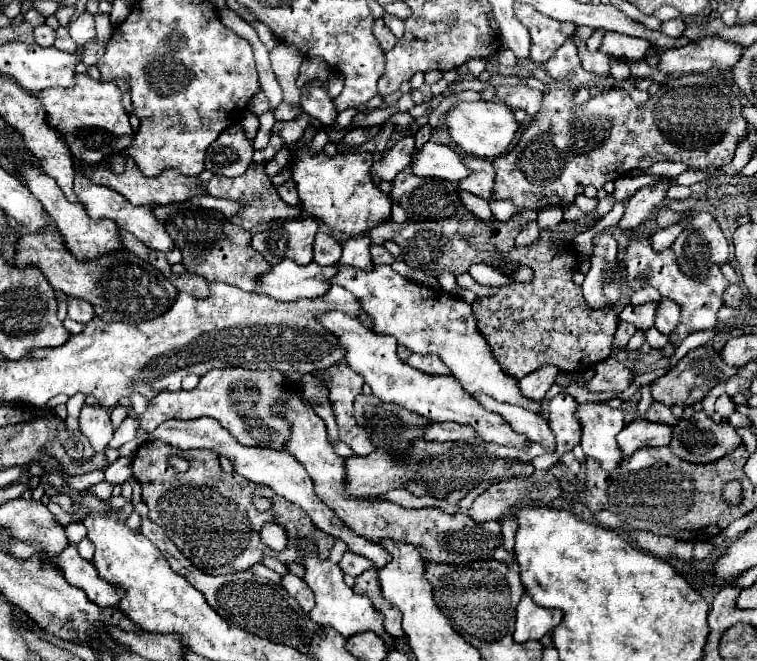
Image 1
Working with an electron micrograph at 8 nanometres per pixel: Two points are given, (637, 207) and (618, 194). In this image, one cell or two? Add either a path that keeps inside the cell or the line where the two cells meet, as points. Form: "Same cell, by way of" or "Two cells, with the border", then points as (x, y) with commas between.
Two cells, with the border (629, 199), (642, 187), (660, 183), (663, 178)

